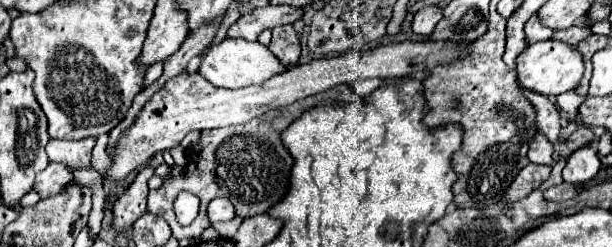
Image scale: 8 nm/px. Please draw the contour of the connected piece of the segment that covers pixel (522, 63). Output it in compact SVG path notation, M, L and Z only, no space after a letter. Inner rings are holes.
M549 39L549 41L541 41L541 43L535 43L535 45L529 45L519 57L517 57L517 77L519 77L519 85L521 87L527 87L535 93L541 93L541 95L559 95L559 93L565 93L565 91L573 91L581 77L583 77L583 57L579 55L579 51L565 43L565 41L555 41L555 39Z

